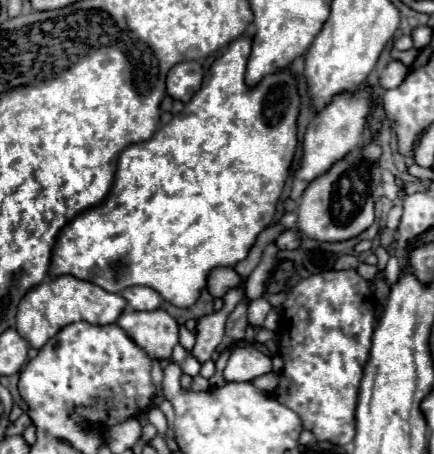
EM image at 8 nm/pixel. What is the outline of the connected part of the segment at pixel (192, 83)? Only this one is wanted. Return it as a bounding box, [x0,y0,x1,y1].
[166,62,202,102]

